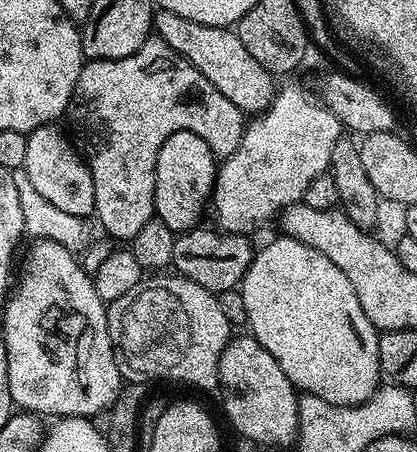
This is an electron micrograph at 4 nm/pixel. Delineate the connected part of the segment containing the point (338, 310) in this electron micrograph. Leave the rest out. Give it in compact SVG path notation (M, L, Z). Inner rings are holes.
M277 235L274 241L267 242L262 249L260 246L254 252L253 262L251 267L247 267L239 290L248 313L248 332L263 348L271 351L271 359L275 359L275 363L279 363L279 367L283 367L283 375L287 375L287 379L291 379L294 389L301 393L319 395L323 399L327 399L327 403L336 405L361 405L372 393L377 392L383 381L379 367L379 331L373 326L371 319L367 319L363 307L359 307L359 295L355 295L355 287L351 287L347 275L343 275L343 271L339 271L339 267L335 267L335 263L331 263L331 259L327 259L327 255L319 255L319 251L315 251L315 247L307 247L307 243L299 243L299 239Z

